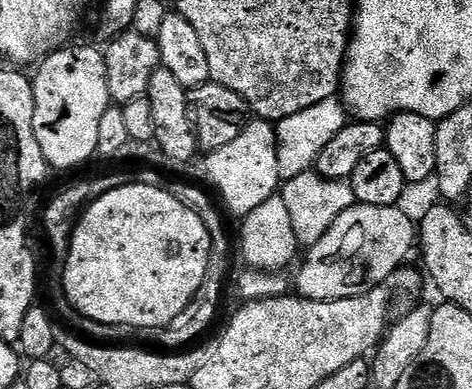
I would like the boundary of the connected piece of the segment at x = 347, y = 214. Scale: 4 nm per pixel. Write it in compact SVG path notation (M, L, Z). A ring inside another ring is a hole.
M355 202L353 207L340 213L340 217L336 217L336 221L328 229L328 233L324 233L324 237L320 237L320 241L316 241L316 245L305 252L306 260L298 271L297 294L312 301L336 301L363 295L373 287L383 286L390 276L407 262L406 254L416 247L415 220L410 220L402 209L398 205L381 207Z

